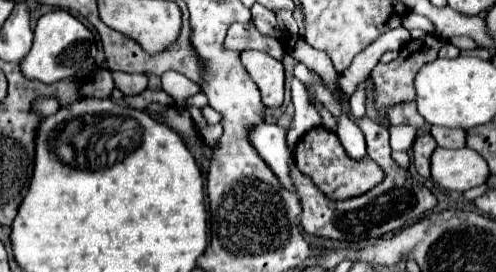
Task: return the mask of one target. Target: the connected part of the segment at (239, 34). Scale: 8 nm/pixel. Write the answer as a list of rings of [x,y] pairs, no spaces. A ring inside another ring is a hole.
[[[231,23],[225,37],[225,47],[233,51],[245,51],[245,49],[257,49],[265,51],[275,59],[281,59],[285,55],[285,45],[277,39],[263,37],[255,27],[245,27],[241,23]]]

